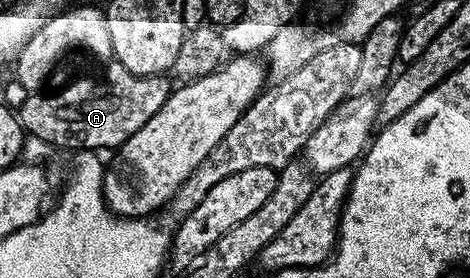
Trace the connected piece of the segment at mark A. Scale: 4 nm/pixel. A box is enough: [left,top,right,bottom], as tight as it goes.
[18,61,174,152]

